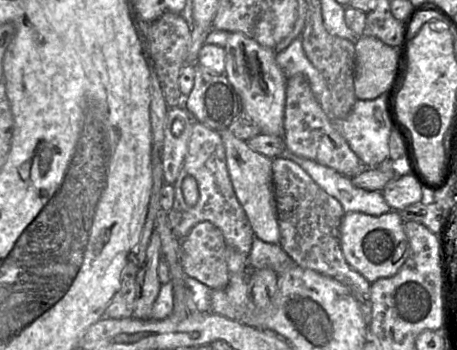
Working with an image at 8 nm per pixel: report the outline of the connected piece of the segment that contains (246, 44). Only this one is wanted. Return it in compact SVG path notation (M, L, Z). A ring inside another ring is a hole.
M230 32L225 45L225 75L239 95L241 114L260 128L261 134L283 136L287 78L278 66L273 49L261 46L241 32Z

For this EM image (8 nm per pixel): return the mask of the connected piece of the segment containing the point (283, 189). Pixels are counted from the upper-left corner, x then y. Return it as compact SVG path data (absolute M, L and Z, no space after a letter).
M280 156L273 158L272 173L280 246L300 267L314 270L345 285L358 302L364 322L369 326L372 316L371 283L353 269L343 256L340 225L345 212L342 205L289 159Z

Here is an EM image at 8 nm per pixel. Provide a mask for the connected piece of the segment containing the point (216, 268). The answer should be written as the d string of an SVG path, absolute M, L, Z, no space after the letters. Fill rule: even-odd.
M209 221L199 222L184 239L181 239L180 247L181 265L185 275L198 280L212 290L225 289L230 273L226 263L226 242L219 228Z

